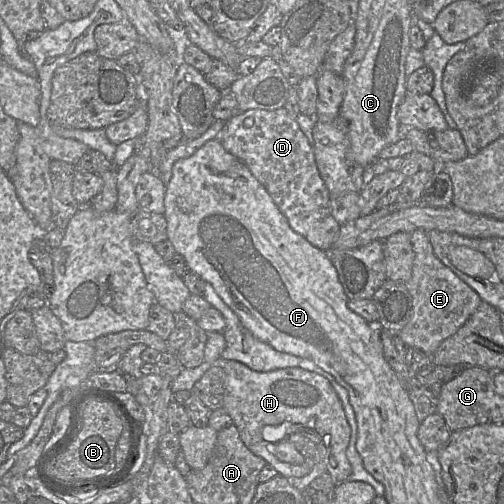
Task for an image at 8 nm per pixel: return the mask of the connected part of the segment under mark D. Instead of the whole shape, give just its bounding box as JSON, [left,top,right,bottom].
[216,107,341,252]

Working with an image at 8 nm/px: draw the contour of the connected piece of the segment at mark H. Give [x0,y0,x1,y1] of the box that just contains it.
[213,358,352,483]

